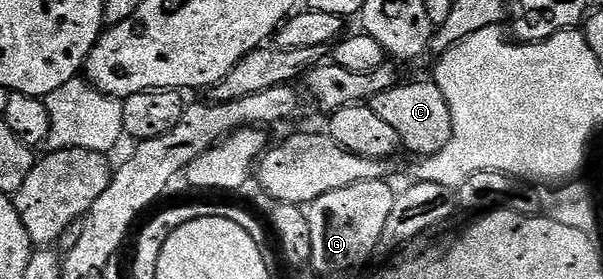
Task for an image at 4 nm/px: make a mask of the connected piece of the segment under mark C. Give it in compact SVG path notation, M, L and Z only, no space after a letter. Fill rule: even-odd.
M434 80L411 81L408 85L396 83L389 91L371 98L369 104L384 123L389 123L389 127L397 131L400 146L417 153L418 158L440 153L445 143L449 143L449 135L453 135L453 115L449 115L449 103L445 103L445 95L441 95L441 87L437 87Z

